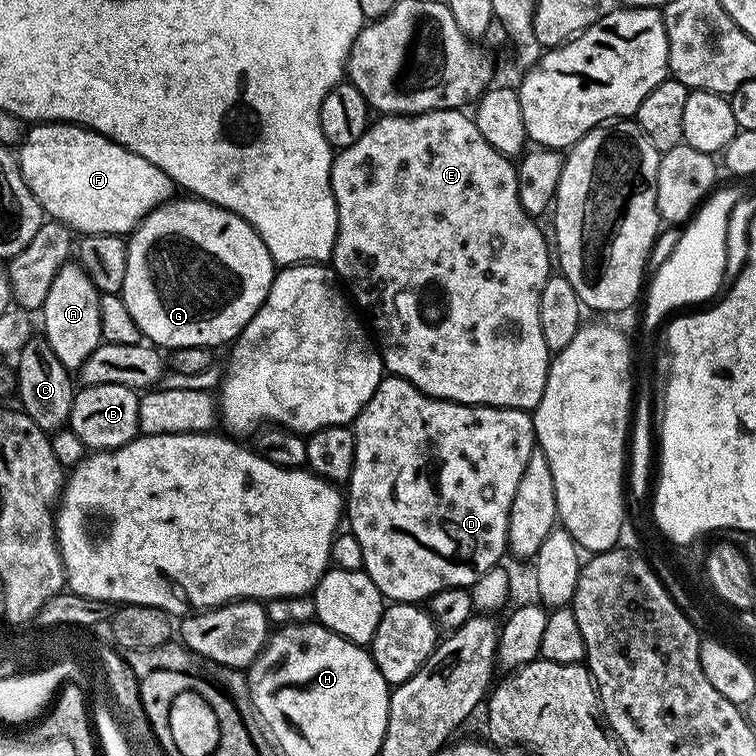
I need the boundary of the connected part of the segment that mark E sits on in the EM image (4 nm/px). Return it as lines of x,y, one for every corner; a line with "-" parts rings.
443,108
413,116
384,114
376,118
380,120
373,119
369,123
368,129
362,138
358,138
358,142
354,142
354,146
341,148
335,153
332,161
332,193
336,199
338,226
330,264
346,288
348,283
347,291
350,296
352,291
353,296
351,299
356,299
368,311
372,319
370,328
378,341
380,357
391,375
401,376
436,400
452,400
456,404
474,404
486,408
534,410
544,393
550,363
546,338
542,338
542,318
538,318
538,298
542,298
542,286
546,286
553,271
554,260
550,255
549,241
548,244
544,241
544,232
536,225
539,223
528,216
526,210
522,210
522,202
518,202
517,165
494,150
486,138
482,138
482,130
478,130
475,119
466,113
458,108

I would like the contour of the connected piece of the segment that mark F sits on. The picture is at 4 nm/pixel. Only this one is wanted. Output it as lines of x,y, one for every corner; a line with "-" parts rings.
36,122
25,131
24,143
19,145
20,173
30,186
34,198
42,206
45,217
58,220
73,233
93,236
114,234
127,237
160,204
166,204
174,196
172,179
154,162
146,162
138,154
126,150
118,142
80,124

